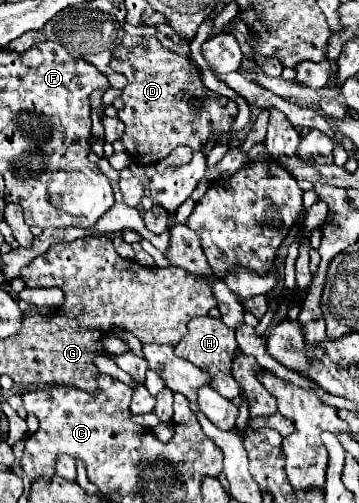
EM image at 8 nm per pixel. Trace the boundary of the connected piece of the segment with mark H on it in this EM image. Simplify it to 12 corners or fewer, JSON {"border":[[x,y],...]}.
{"border":[[198,316],[176,344],[176,356],[212,376],[224,398],[240,396],[228,370],[234,330]]}

